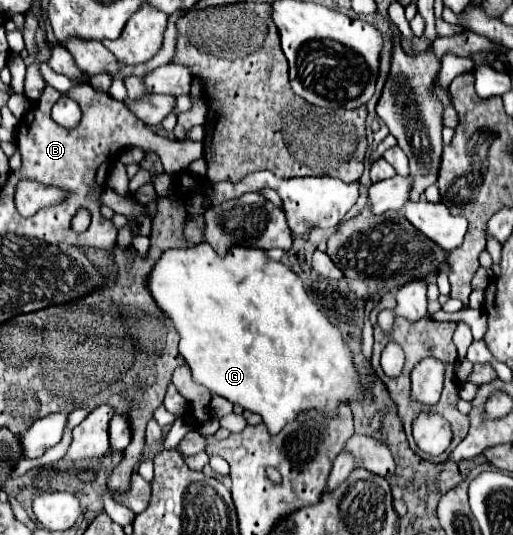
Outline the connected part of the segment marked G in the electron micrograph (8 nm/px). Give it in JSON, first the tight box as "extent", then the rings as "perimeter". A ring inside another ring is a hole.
{"extent":[148,243,360,435],"perimeter":[[[200,243],[196,247],[188,247],[188,249],[168,249],[162,253],[162,257],[156,261],[156,265],[152,267],[150,275],[148,275],[148,291],[152,295],[152,299],[156,301],[156,305],[162,309],[162,313],[174,323],[178,335],[180,335],[180,355],[186,359],[192,377],[196,383],[208,387],[212,393],[226,397],[232,403],[242,405],[244,409],[262,415],[264,425],[268,427],[268,431],[272,435],[276,435],[286,423],[290,423],[300,411],[308,411],[308,409],[320,409],[320,411],[334,411],[340,403],[344,401],[352,401],[358,399],[360,387],[358,387],[358,375],[354,371],[352,365],[352,353],[348,349],[348,345],[342,341],[340,331],[322,315],[322,311],[314,305],[314,301],[308,297],[306,287],[302,283],[302,279],[284,263],[276,263],[272,259],[268,259],[266,251],[262,249],[254,249],[254,247],[230,247],[230,251],[222,257],[218,255],[210,243]]]}

